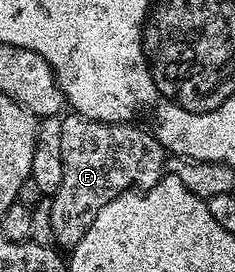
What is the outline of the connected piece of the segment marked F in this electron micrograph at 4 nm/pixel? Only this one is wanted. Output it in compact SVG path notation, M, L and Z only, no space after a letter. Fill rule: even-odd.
M77 113L68 115L62 119L60 129L60 157L64 157L64 177L60 180L60 189L56 189L51 198L51 227L54 234L53 242L59 248L73 249L80 237L88 233L88 225L96 221L96 213L100 213L100 209L104 209L108 201L131 189L147 191L162 180L168 152L145 126L134 123L105 123Z

